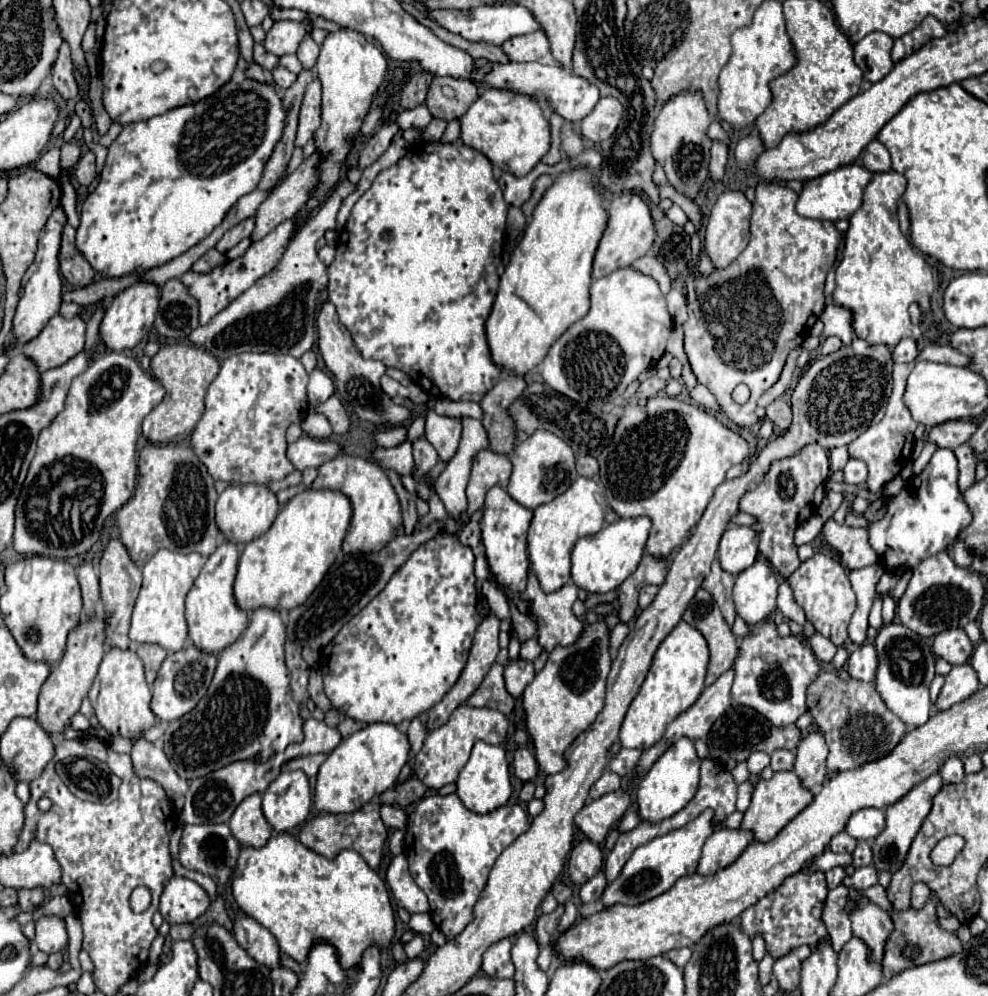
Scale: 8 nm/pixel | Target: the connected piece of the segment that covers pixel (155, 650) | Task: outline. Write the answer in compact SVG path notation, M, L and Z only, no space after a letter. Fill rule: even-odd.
M141 644L141 646L137 646L137 654L139 654L139 658L143 660L147 682L153 684L153 680L155 680L155 676L157 676L157 670L159 670L159 666L163 664L167 652L165 652L161 646L157 646L157 644Z

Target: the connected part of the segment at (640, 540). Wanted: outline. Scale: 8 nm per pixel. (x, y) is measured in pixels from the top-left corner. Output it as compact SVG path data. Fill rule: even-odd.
M647 516L617 518L613 524L607 524L597 534L579 538L573 548L573 582L591 594L607 594L621 586L625 578L631 576L639 566L649 530L651 520Z

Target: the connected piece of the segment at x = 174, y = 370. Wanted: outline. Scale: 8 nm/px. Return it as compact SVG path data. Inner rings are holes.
M165 344L151 358L151 370L153 376L163 384L165 398L145 418L143 436L155 444L181 442L191 436L205 412L205 392L219 372L219 362L215 356L195 344Z

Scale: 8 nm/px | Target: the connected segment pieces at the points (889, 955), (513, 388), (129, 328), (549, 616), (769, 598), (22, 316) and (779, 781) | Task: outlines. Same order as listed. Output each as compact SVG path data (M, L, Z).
M931 894L931 898L927 900L927 904L921 910L909 908L909 910L893 910L891 920L893 920L893 932L889 934L887 942L885 942L885 952L883 952L883 976L885 978L893 978L895 974L899 974L899 970L907 970L911 966L921 966L939 958L947 958L951 954L959 954L961 950L961 940L957 938L955 932L947 932L939 926L937 922L937 904L939 898L935 894Z
M509 372L481 400L481 408L485 412L483 426L487 426L487 434L491 438L491 450L495 452L509 454L513 450L515 426L511 418L507 418L507 406L515 398L519 398L525 386L527 386L525 376Z
M145 280L131 284L127 290L119 292L113 298L113 302L109 304L109 308L105 310L101 330L99 330L101 342L109 350L115 350L115 352L123 352L123 350L129 350L129 348L137 346L139 340L151 330L157 308L159 308L159 286L157 284L145 282Z
M529 572L529 576L527 576L527 588L521 594L521 598L525 602L529 602L529 616L537 622L537 642L543 646L545 652L551 652L555 646L569 646L583 632L585 622L581 622L571 612L571 606L577 600L577 586L575 584L565 584L561 590L557 590L553 594L545 594L539 588L537 576L533 572Z
M757 558L755 564L743 570L735 580L733 602L737 614L751 626L763 622L775 608L777 588L775 568L765 558Z
M57 206L39 234L39 250L37 250L35 262L29 266L29 270L23 276L25 282L21 290L21 300L13 318L15 344L27 342L27 338L35 338L35 334L39 334L39 330L43 330L43 326L47 324L47 318L59 312L61 286L63 286L63 278L59 274L59 248L61 248L61 234L65 224L67 224L67 216L63 212L63 206Z
M775 772L771 780L759 780L757 782L751 806L743 816L741 828L743 830L751 830L755 834L755 840L769 842L771 838L775 838L781 832L781 828L785 828L811 802L813 802L811 790L807 790L801 784L801 778L795 772Z

